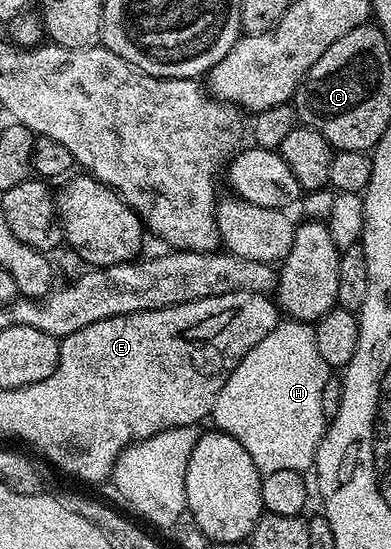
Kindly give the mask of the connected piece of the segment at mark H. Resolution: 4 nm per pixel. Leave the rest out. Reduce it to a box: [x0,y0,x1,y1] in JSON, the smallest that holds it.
[210,320,330,475]

